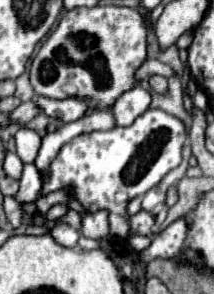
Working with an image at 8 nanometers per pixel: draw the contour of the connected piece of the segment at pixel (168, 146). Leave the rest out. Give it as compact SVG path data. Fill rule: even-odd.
M148 109L130 127L78 135L66 143L52 161L50 181L42 185L42 195L56 189L70 189L72 197L82 203L86 213L106 209L110 213L110 233L126 239L130 233L126 213L128 201L144 195L158 185L168 171L180 165L184 141L186 125L162 109Z

